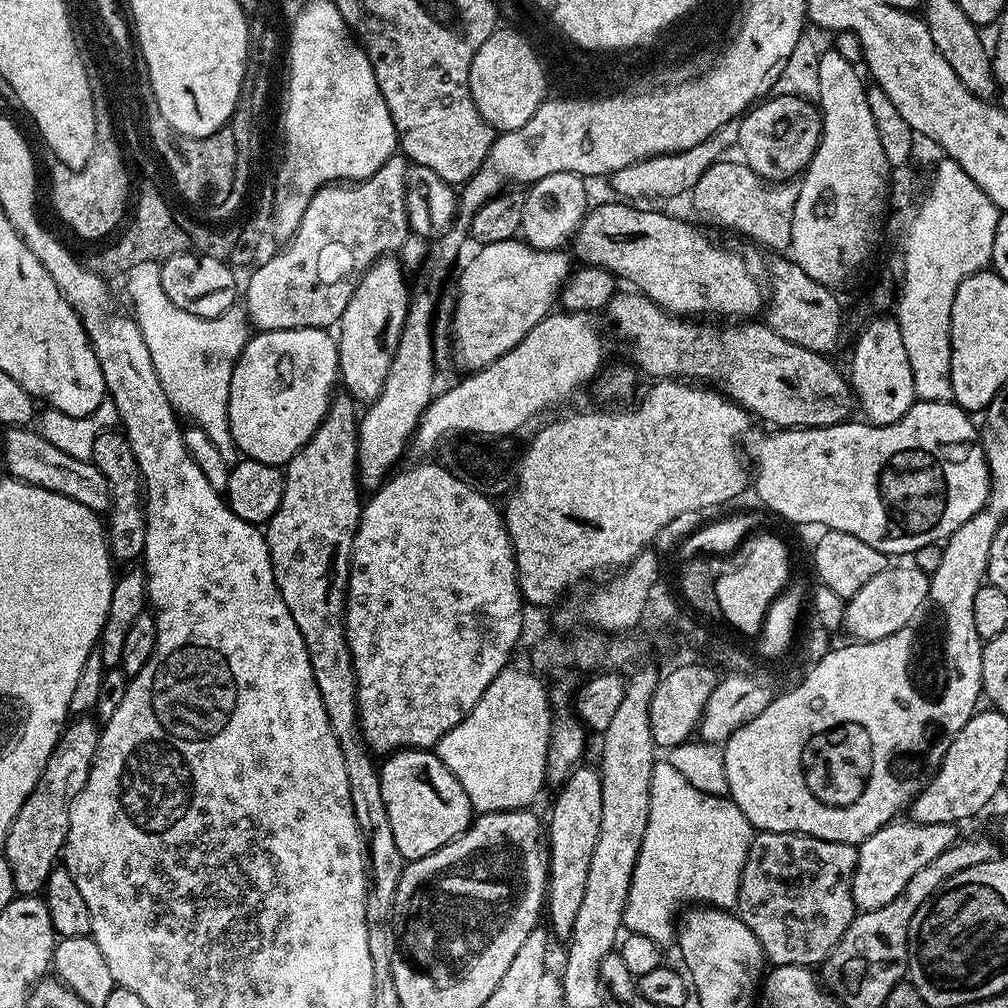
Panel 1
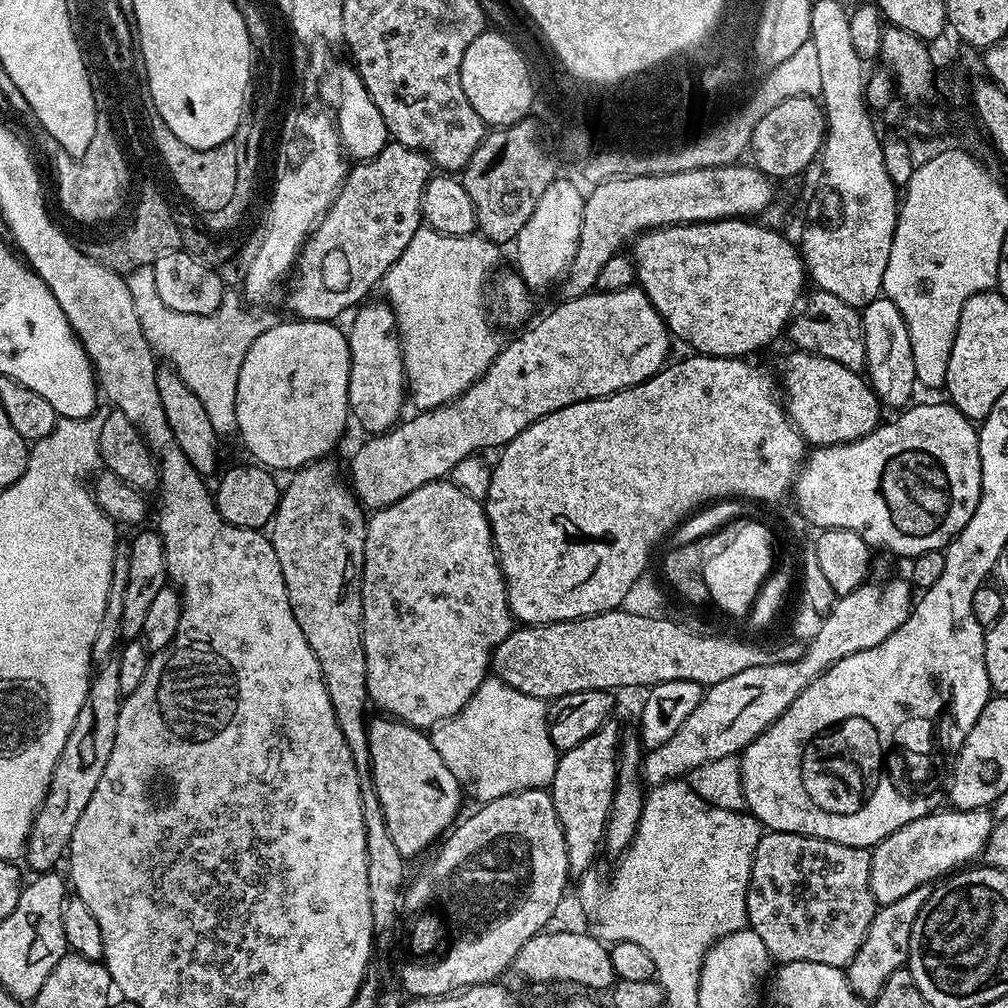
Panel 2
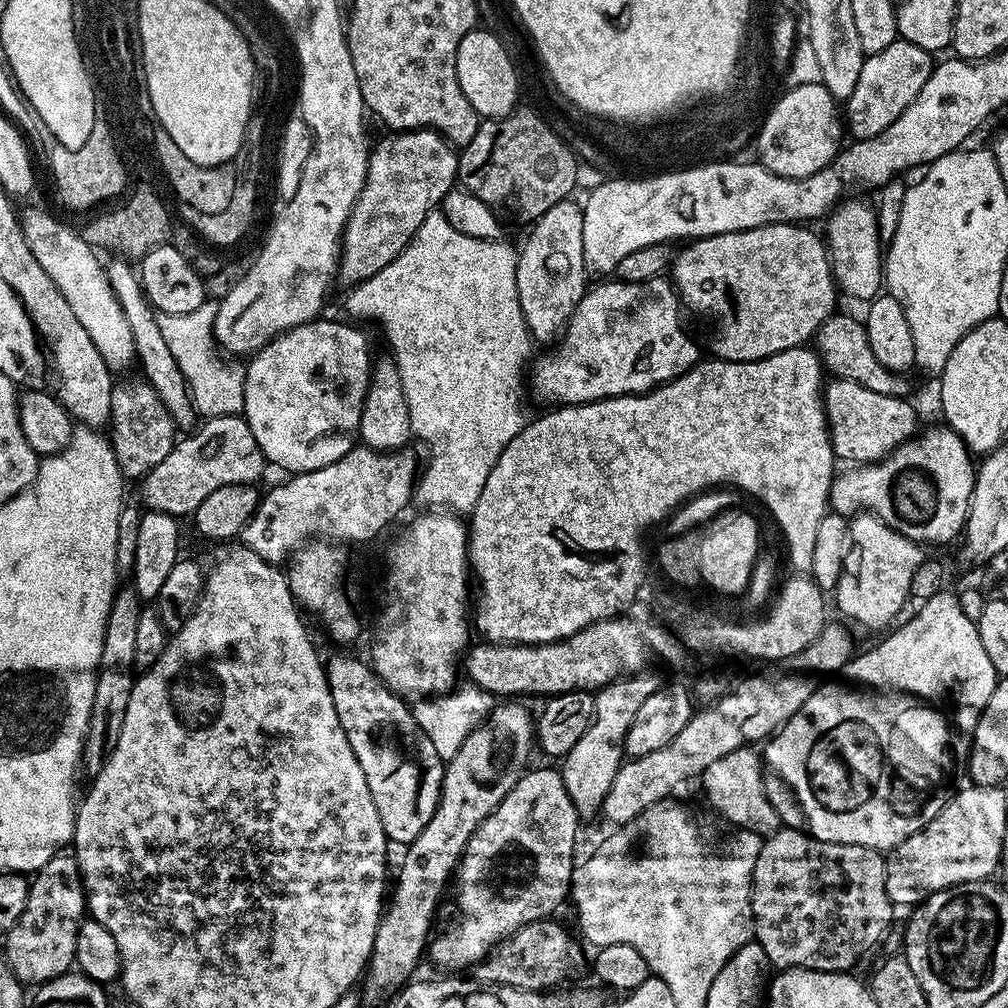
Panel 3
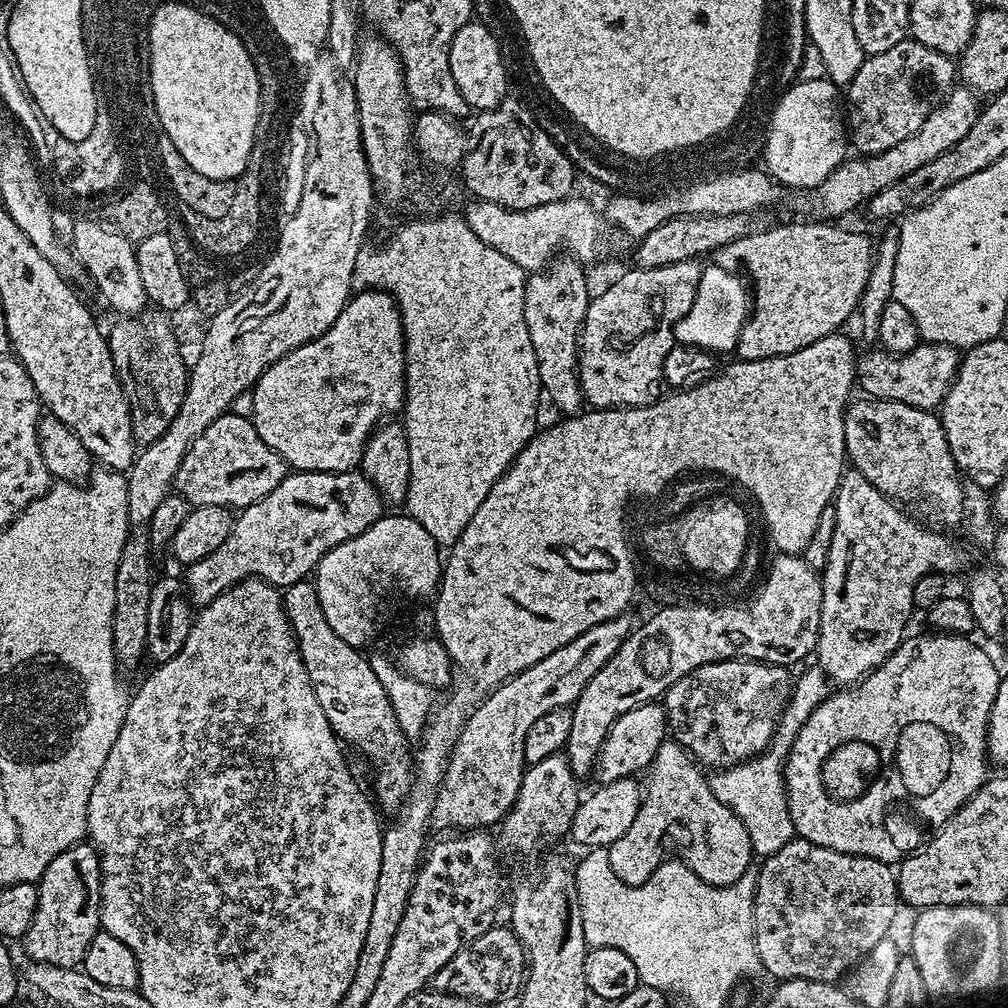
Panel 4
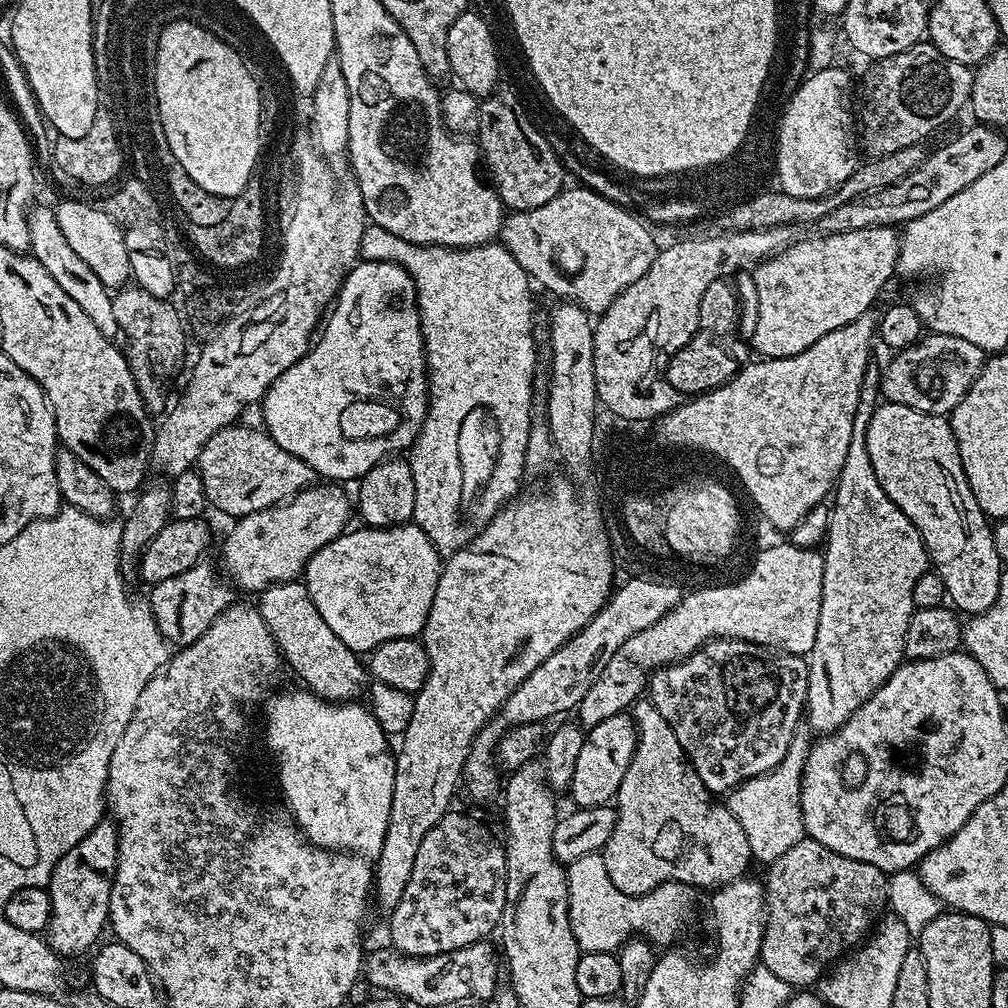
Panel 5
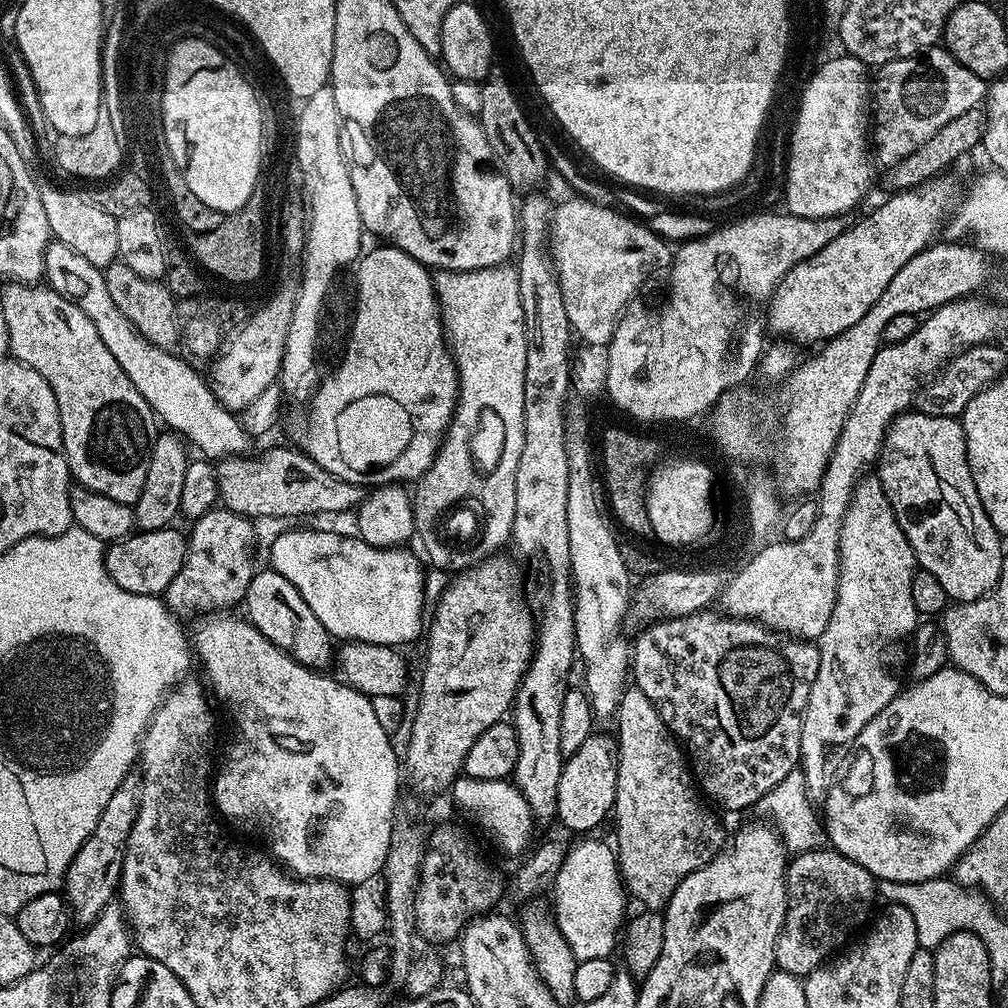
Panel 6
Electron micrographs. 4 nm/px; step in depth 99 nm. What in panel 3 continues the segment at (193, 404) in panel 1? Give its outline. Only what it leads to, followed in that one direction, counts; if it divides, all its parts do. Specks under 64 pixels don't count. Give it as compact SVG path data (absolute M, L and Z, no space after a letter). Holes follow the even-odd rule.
M208 298L198 310L190 311L188 314L157 315L162 338L165 339L170 354L188 382L188 391L192 393L192 402L197 413L204 418L241 415L246 398L244 368L241 365L227 364L216 357L218 346L213 334L213 324L216 322L219 309L219 301Z

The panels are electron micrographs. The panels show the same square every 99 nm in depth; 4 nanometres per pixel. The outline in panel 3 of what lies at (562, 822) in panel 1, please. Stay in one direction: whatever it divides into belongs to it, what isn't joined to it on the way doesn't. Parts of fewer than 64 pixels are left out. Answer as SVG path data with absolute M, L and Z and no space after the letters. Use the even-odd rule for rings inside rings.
M645 670L637 675L616 680L592 696L592 718L582 736L562 758L564 768L559 769L566 794L570 796L570 802L581 817L587 818L595 812L597 815L603 809L606 790L610 788L610 782L614 782L614 774L618 774L626 756L626 730L630 728L630 722L634 722L634 714L638 714L642 702L646 702L646 698L650 698L650 694L654 694L661 687L662 680L659 680L652 670Z

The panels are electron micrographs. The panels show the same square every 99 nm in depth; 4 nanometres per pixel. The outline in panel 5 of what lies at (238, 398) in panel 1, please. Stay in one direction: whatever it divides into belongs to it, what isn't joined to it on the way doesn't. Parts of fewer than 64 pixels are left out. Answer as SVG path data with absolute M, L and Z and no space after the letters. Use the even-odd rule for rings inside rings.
M366 260L363 261L362 266L353 267L345 276L343 284L340 285L334 307L327 313L323 328L318 339L309 347L308 353L298 362L294 362L294 366L290 366L290 370L286 370L281 376L274 378L274 382L266 390L262 401L264 428L271 440L278 442L278 446L282 446L282 450L294 454L294 458L302 458L302 462L306 462L306 466L314 469L317 477L328 482L344 482L340 480L356 482L383 460L395 457L397 454L407 453L411 449L412 443L415 442L416 435L420 433L420 427L428 413L428 363L424 357L424 339L420 329L416 287L410 274L405 268L394 262L382 262L381 260Z

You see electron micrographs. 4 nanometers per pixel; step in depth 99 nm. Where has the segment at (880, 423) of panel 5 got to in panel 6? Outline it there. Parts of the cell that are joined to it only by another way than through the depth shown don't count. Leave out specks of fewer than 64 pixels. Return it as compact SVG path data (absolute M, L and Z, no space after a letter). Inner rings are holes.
M909 410L896 417L884 439L878 475L894 510L894 518L898 518L898 526L902 526L902 534L906 534L914 550L917 565L942 582L942 590L946 590L949 601L965 604L982 598L996 587L1006 552L1000 545L1000 533L994 530L986 510L982 510L978 490L974 490L974 478L970 474L966 454L964 426L957 417L931 416L919 410Z

